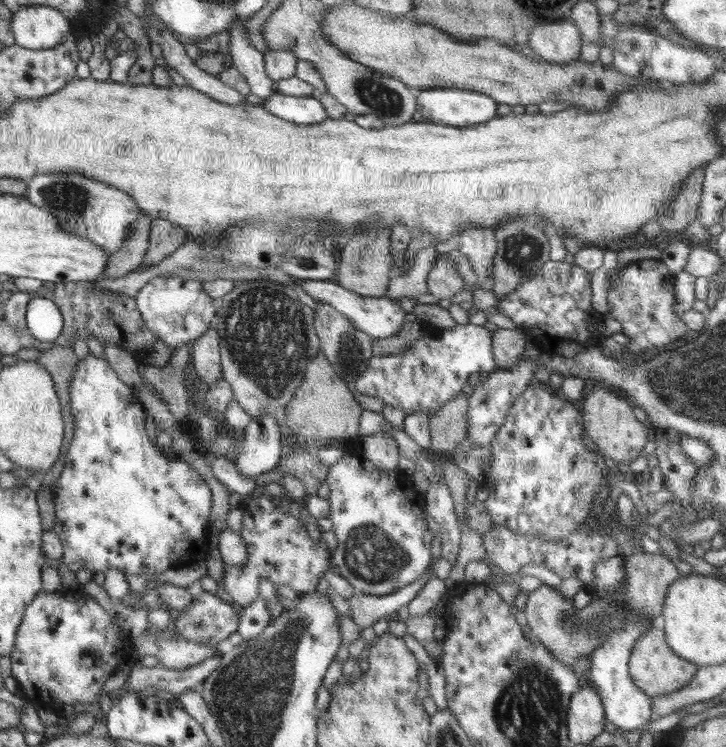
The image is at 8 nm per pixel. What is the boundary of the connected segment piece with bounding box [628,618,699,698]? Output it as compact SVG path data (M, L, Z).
M656 618L654 626L650 627L645 635L639 636L634 643L630 660L628 660L628 672L634 684L651 698L673 693L676 689L689 683L696 671L699 670L696 664L683 660L668 646L663 633L663 625L663 621Z

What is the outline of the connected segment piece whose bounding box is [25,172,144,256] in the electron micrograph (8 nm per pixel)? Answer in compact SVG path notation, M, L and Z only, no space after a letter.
M46 172L33 176L25 194L32 204L53 213L66 231L100 245L109 256L132 234L133 222L144 215L129 194L76 172Z

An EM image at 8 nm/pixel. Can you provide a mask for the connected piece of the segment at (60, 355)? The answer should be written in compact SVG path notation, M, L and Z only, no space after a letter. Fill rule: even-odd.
M55 346L50 350L42 351L42 355L36 360L44 368L50 368L54 372L54 380L58 380L58 392L62 392L62 404L66 404L66 444L62 440L59 459L65 460L68 448L74 435L74 420L70 410L70 381L75 376L75 368L79 366L78 358L72 348L68 346Z

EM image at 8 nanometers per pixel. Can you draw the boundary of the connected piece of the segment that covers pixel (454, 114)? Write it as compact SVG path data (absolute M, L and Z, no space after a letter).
M429 88L421 89L416 101L416 112L422 114L422 120L446 124L448 126L467 127L488 122L498 116L499 103L490 96L470 89Z

